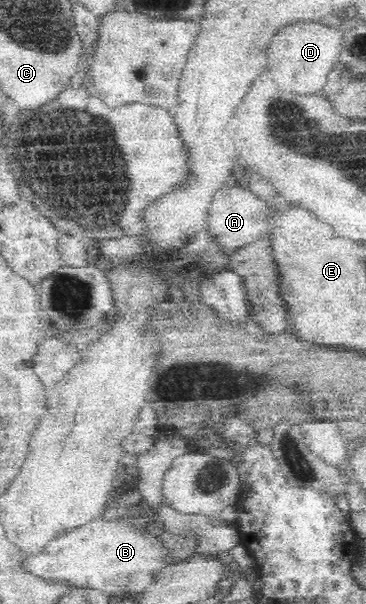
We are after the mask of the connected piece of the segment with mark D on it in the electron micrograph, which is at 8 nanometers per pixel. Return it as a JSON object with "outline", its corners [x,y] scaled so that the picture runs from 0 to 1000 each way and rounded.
{"outline":[[[803,36],[770,46],[732,76],[738,119],[749,119],[749,136],[760,146],[803,156],[863,156],[880,149],[907,109],[923,99],[937,55],[880,43],[874,36]]]}

